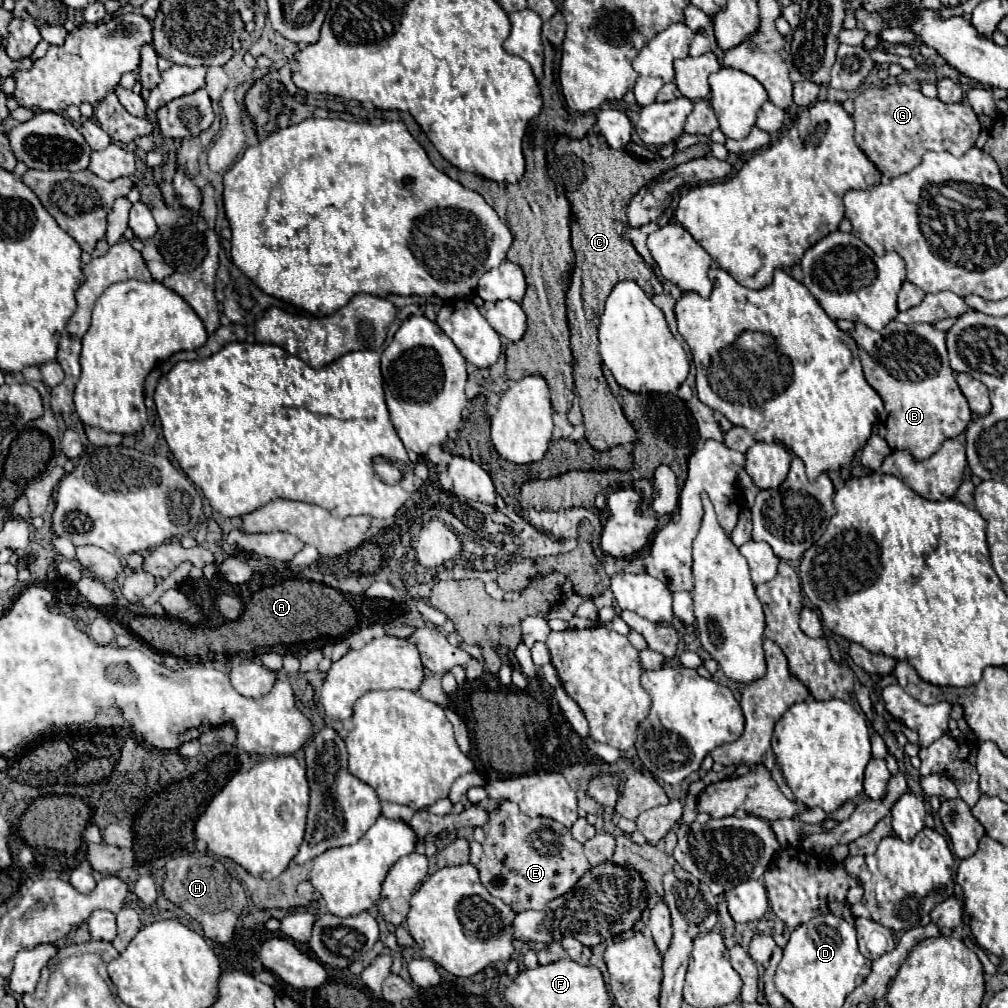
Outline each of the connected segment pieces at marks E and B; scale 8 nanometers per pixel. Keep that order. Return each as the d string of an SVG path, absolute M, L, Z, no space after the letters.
M503 801L499 809L491 811L483 831L483 855L477 863L481 885L493 897L499 897L505 905L511 905L517 913L527 909L543 909L547 901L567 893L591 867L583 853L583 845L573 839L565 825L549 817L531 819L511 801Z
M891 321L881 333L855 323L849 335L855 339L857 347L871 357L869 363L861 365L867 383L885 403L887 419L883 425L883 439L893 451L909 451L915 461L923 461L931 457L945 439L965 431L973 413L949 365L945 331L937 331L929 323L905 325Z

